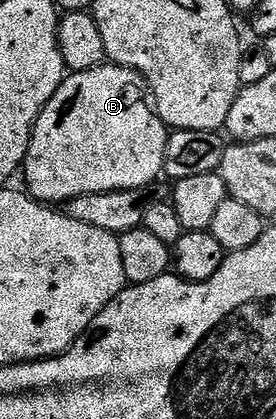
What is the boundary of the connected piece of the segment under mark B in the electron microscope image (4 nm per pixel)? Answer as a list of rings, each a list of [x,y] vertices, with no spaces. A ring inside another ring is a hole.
[[[111,64],[69,73],[32,128],[30,148],[22,167],[27,193],[41,204],[67,204],[74,198],[91,194],[144,190],[164,174],[169,133],[168,127],[156,115],[142,75],[125,66]]]

